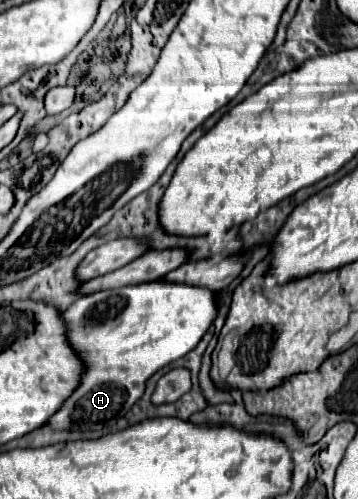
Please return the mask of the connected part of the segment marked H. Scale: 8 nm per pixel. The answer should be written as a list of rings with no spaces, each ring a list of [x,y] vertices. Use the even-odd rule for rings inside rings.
[[[146,282],[136,286],[122,286],[114,290],[96,292],[90,296],[82,296],[70,306],[64,314],[64,326],[66,326],[66,338],[70,346],[78,352],[82,358],[84,372],[80,376],[78,388],[66,398],[66,404],[58,408],[56,414],[50,416],[46,422],[48,426],[54,426],[54,430],[68,430],[68,432],[90,432],[84,440],[96,440],[100,436],[106,436],[110,432],[104,432],[106,428],[112,428],[118,418],[124,418],[126,412],[142,398],[146,390],[146,380],[164,368],[166,364],[182,358],[190,350],[196,348],[200,338],[206,334],[210,324],[216,316],[216,300],[214,292],[206,288],[196,288],[188,284],[168,284],[168,282]]]

